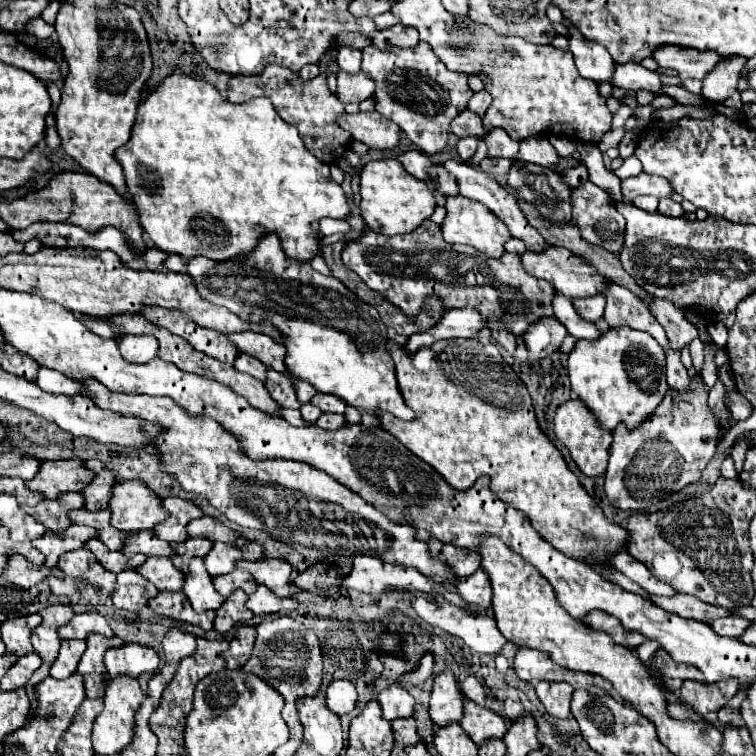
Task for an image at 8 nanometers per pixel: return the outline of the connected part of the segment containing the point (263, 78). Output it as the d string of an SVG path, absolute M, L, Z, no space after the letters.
M267 65L263 69L261 75L235 75L229 79L229 87L227 87L227 99L231 103L243 103L249 97L269 97L275 105L275 109L281 113L281 117L285 121L289 121L289 125L295 125L299 129L301 139L305 141L307 149L321 159L327 165L337 163L339 159L343 159L343 155L347 153L349 145L351 145L351 137L349 133L345 133L337 123L337 115L341 115L345 111L343 103L329 91L327 87L327 71L321 73L315 79L303 81L299 77L299 73L293 73L291 69L285 69L281 65Z

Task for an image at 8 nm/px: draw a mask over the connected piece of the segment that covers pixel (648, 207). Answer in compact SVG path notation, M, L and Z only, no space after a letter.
M635 197L633 205L647 213L653 213L653 211L657 211L657 197Z

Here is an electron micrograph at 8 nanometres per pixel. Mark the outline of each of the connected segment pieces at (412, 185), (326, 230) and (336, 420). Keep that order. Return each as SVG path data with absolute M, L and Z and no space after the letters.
M381 159L369 161L361 169L361 215L365 223L381 235L399 235L411 233L427 221L437 207L431 187L425 181L417 181L413 175L405 173L399 161L395 159Z
M321 219L321 233L323 235L333 235L333 233L349 233L351 227L347 221L339 221L339 219Z
M321 413L321 417L315 421L317 427L323 429L337 429L345 425L345 417L343 415L335 415L335 413Z

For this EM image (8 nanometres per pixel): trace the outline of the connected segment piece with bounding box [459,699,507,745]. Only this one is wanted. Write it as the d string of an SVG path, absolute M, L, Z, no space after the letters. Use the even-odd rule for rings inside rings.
M469 699L463 705L463 719L459 721L459 725L477 745L481 745L481 741L487 741L489 737L503 737L507 731L507 723L501 715Z

